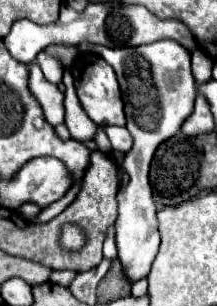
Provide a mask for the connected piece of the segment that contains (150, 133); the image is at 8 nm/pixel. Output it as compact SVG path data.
M157 40L137 48L107 48L81 42L77 44L77 50L97 54L113 66L125 102L127 130L133 136L133 146L125 154L121 168L129 174L131 180L117 194L119 216L115 220L115 238L123 272L127 280L135 284L149 276L151 264L159 250L159 230L155 218L157 208L149 186L149 164L159 144L179 132L185 118L193 112L193 100L197 96L195 80L191 74L191 54L175 40Z

